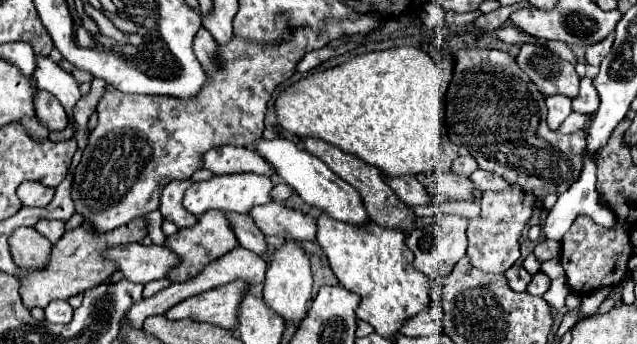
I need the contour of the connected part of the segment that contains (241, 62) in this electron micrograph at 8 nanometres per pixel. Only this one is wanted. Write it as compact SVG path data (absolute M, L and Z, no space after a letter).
M363 16L363 18L355 20L355 22L349 22L349 20L333 22L333 20L331 20L329 26L325 28L325 32L317 32L317 30L313 30L313 28L297 28L285 42L277 44L277 48L275 48L275 46L273 46L273 48L263 48L263 46L251 44L251 42L247 42L247 40L241 40L241 38L233 36L233 40L231 40L229 46L219 46L219 52L221 52L221 72L217 72L215 76L209 76L205 88L203 88L195 98L191 98L191 100L175 100L175 98L169 98L169 96L131 96L131 94L123 94L123 92L115 90L113 86L105 86L105 92L103 92L103 96L101 96L101 100L99 100L99 104L97 104L99 124L97 124L97 128L91 132L91 136L89 136L89 146L83 150L81 162L79 162L79 166L75 168L75 174L73 174L73 202L75 202L77 214L81 214L97 232L105 234L105 232L111 232L111 230L115 230L115 228L119 228L119 226L129 224L131 220L135 220L135 218L139 218L139 216L143 216L143 214L147 214L147 212L157 210L157 208L159 208L159 196L161 196L163 186L169 184L171 180L189 180L191 174L201 168L201 156L203 156L203 152L207 152L209 148L215 148L215 146L223 146L223 144L233 144L233 146L239 144L239 146L247 146L247 148L249 148L251 142L255 142L255 140L261 138L261 134L263 134L263 130L265 130L265 122L263 122L263 120L265 120L265 112L267 112L267 102L269 102L273 90L275 90L281 82L285 82L287 78L291 78L291 74L295 72L295 64L297 64L307 52L319 50L319 48L327 46L331 40L341 38L341 36L345 36L345 34L365 34L365 32L377 28L377 26L379 26L379 22L375 24L373 20L369 20L369 16Z

